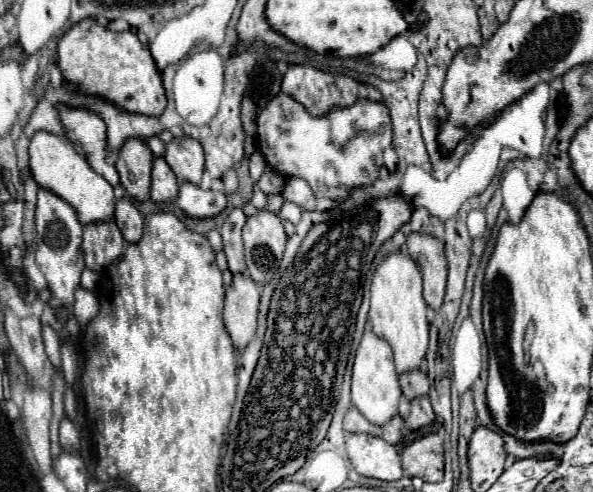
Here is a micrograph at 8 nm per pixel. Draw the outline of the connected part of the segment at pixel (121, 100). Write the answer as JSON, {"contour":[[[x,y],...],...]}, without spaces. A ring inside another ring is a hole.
{"contour":[[[86,19],[72,27],[58,41],[58,69],[68,83],[74,83],[86,95],[104,95],[116,107],[142,115],[162,115],[166,95],[160,73],[146,45],[142,45],[134,31],[114,33],[96,19]]]}

